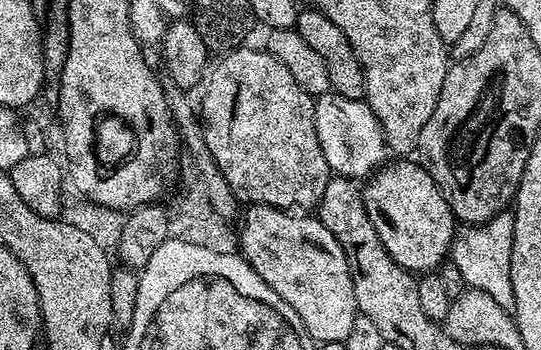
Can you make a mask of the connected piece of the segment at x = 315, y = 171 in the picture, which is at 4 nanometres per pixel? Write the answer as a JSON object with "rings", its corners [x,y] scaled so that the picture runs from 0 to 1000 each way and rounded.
{"rings":[[[434,134],[403,174],[403,189],[390,194],[384,209],[384,229],[379,234],[377,257],[381,269],[373,277],[373,300],[370,289],[370,334],[377,349],[384,426],[392,437],[392,449],[405,471],[407,489],[412,491],[414,511],[421,517],[423,534],[447,580],[468,580],[471,586],[501,586],[505,597],[525,597],[530,603],[573,603],[588,589],[591,569],[599,557],[599,534],[606,534],[614,503],[606,466],[599,454],[599,431],[591,420],[591,397],[584,386],[584,351],[580,349],[580,294],[582,280],[564,266],[555,249],[555,237],[547,237],[547,226],[540,226],[540,203],[532,203],[532,191],[525,191],[525,180],[518,180],[518,169],[510,169],[499,151],[477,140],[455,140],[457,134]]]}

